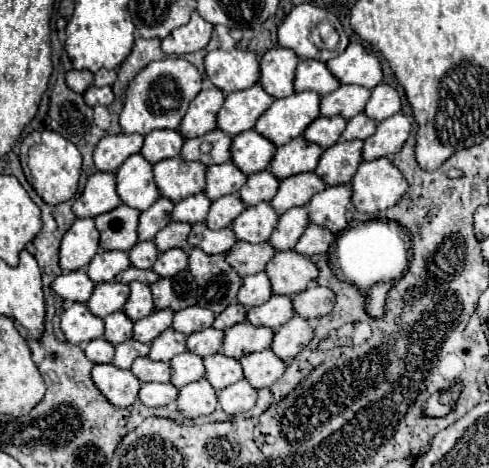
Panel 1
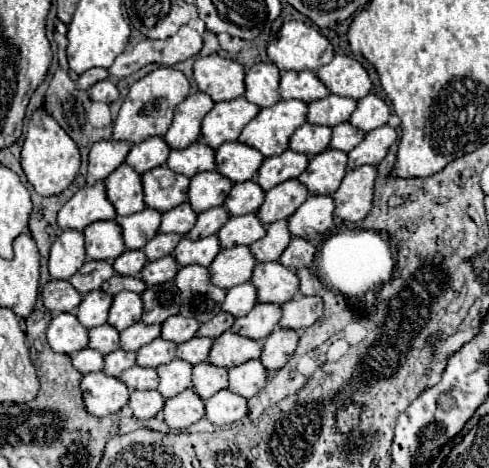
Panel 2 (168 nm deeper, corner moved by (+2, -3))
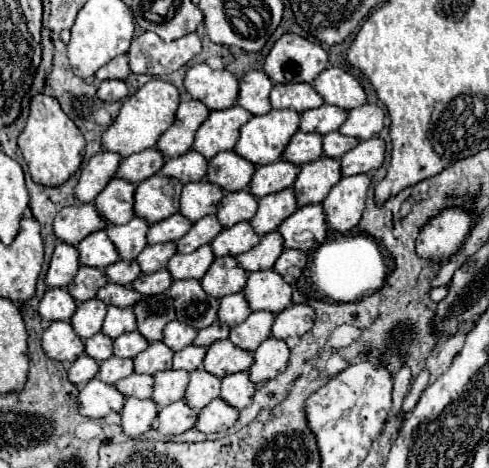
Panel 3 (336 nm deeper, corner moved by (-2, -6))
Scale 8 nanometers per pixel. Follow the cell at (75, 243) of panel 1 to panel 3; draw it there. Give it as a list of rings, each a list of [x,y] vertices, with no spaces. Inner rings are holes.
[[[59,242],[53,252],[53,258],[45,276],[45,284],[49,288],[65,288],[75,278],[77,270],[79,270],[77,248],[65,242]]]

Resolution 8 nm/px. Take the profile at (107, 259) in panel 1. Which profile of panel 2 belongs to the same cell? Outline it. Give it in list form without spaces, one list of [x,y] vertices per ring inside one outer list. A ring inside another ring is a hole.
[[[89,259],[71,279],[69,283],[79,291],[79,293],[89,293],[93,289],[99,289],[103,281],[111,279],[115,275],[113,265],[109,261],[95,261]]]

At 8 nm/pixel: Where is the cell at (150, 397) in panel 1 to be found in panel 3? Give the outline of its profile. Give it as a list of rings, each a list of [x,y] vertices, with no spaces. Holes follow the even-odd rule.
[[[127,398],[125,406],[121,410],[121,428],[123,434],[129,438],[139,438],[145,434],[153,420],[157,418],[157,406],[153,400],[139,400],[139,398]]]

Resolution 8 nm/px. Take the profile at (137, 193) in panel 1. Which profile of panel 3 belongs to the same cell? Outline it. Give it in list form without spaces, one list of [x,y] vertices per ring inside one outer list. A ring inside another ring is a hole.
[[[113,178],[103,192],[93,200],[99,216],[107,222],[107,224],[125,224],[129,222],[135,212],[133,212],[133,192],[135,186],[125,182],[125,180],[117,180]]]

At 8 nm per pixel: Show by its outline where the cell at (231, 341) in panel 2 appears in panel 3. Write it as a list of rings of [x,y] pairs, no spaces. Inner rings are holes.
[[[229,340],[213,342],[207,348],[207,354],[205,354],[205,360],[203,360],[203,368],[217,378],[249,370],[251,364],[253,364],[253,354],[237,348]]]

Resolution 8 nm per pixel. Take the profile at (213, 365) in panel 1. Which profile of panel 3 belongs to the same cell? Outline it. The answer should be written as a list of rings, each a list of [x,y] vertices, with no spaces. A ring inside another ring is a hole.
[[[203,368],[193,370],[189,374],[189,386],[185,392],[187,406],[199,412],[203,406],[207,406],[213,398],[219,396],[219,386],[221,386],[221,380],[217,376],[205,372]]]

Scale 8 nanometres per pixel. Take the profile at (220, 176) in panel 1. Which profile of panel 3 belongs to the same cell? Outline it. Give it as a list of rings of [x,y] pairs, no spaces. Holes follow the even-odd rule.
[[[199,180],[199,182],[191,182],[183,186],[181,192],[181,206],[179,212],[189,220],[189,222],[197,222],[203,216],[215,214],[217,212],[217,204],[223,198],[223,190],[207,180]]]

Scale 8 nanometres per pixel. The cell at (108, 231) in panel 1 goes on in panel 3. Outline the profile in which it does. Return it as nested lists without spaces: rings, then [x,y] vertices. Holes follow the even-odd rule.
[[[105,230],[93,232],[85,240],[81,240],[77,244],[77,252],[79,252],[79,262],[83,266],[93,266],[93,268],[105,268],[119,260],[119,254],[113,242],[107,238]]]

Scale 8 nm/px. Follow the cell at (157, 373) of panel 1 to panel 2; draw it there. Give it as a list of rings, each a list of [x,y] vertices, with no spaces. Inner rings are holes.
[[[133,365],[133,367],[129,367],[127,371],[123,371],[121,381],[123,381],[131,391],[135,391],[135,389],[157,389],[159,375],[157,375],[155,369]]]

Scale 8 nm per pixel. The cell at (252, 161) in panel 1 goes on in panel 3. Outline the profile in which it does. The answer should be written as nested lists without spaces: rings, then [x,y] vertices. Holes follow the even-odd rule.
[[[219,152],[213,160],[209,160],[205,178],[221,186],[225,192],[237,192],[249,186],[253,172],[255,172],[255,166],[249,160],[241,158],[239,154]]]

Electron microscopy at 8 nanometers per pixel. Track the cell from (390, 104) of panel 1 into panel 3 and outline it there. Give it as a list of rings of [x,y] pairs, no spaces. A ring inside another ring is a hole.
[[[363,104],[359,108],[349,110],[349,116],[341,124],[339,132],[357,140],[369,140],[383,130],[383,118],[385,114],[377,104]]]

